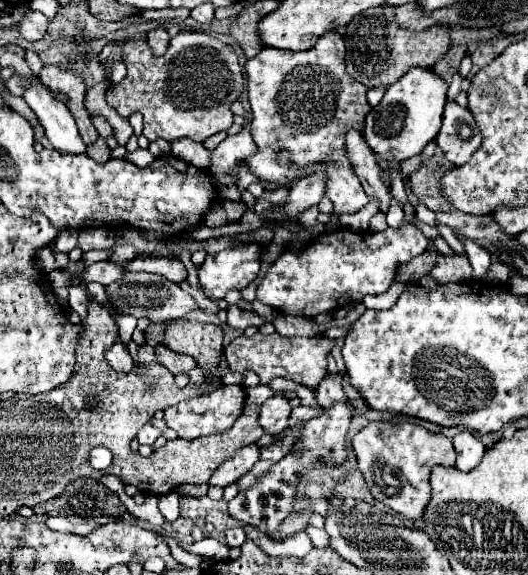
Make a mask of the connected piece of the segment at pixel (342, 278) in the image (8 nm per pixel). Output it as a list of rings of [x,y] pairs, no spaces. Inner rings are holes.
[[[411,223],[399,231],[353,233],[337,229],[313,239],[303,251],[283,251],[257,285],[257,299],[283,315],[317,317],[335,307],[359,303],[365,295],[379,295],[395,279],[397,261],[407,263],[429,247],[429,239]]]

